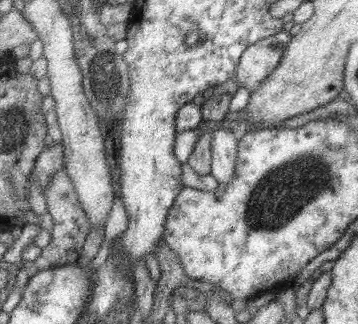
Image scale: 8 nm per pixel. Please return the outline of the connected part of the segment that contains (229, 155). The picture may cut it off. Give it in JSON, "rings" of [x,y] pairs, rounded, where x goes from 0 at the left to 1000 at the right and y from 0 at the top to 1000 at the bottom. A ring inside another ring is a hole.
{"rings":[[[609,392],[589,404],[589,525],[584,537],[609,568],[628,571],[648,552],[659,481],[662,432],[631,395]]]}

